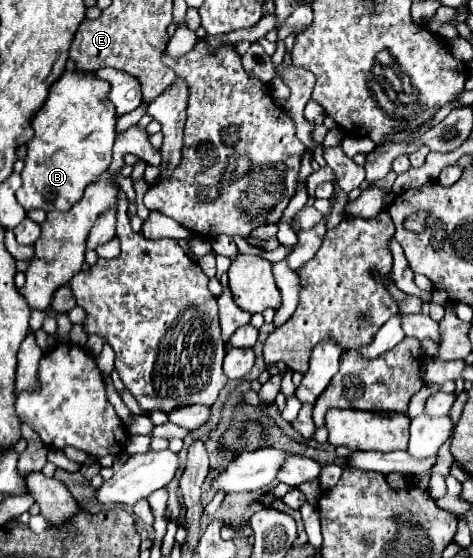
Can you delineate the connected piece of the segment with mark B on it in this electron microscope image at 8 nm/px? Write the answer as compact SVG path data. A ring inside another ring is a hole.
M66 72L62 80L54 82L48 94L46 104L36 112L32 120L34 138L28 142L28 156L24 160L22 170L22 186L16 192L18 204L30 210L44 210L44 212L68 212L76 200L80 200L84 188L96 180L96 176L110 166L112 162L112 146L116 138L116 110L108 98L110 84L96 76L82 76L80 72Z

